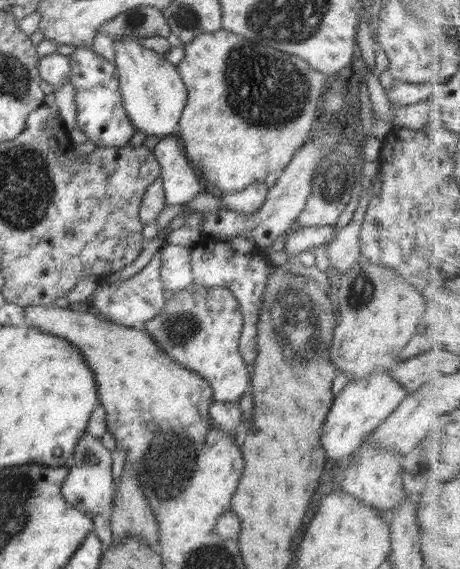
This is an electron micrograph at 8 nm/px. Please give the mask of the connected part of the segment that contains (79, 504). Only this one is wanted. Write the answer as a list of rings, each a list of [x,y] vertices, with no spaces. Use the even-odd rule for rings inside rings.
[[[87,430],[79,438],[75,452],[65,462],[68,474],[61,488],[62,498],[76,510],[88,515],[106,514],[114,506],[115,490],[112,481],[112,459],[110,450],[102,445],[101,439],[92,436]]]

